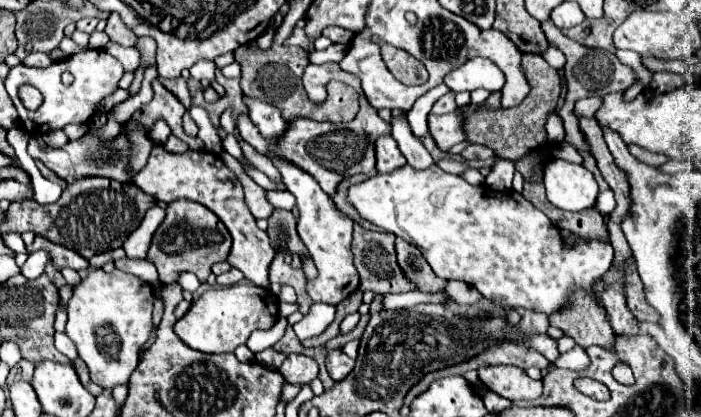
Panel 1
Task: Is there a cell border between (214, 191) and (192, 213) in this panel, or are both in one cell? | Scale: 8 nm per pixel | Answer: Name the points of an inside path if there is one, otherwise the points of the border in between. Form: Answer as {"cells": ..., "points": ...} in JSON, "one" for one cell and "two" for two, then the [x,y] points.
{"cells":"two","points":[[168,204],[174,200],[186,199],[202,204],[202,206],[206,206],[208,210],[214,212],[226,225],[232,237],[232,247],[228,255]]}

